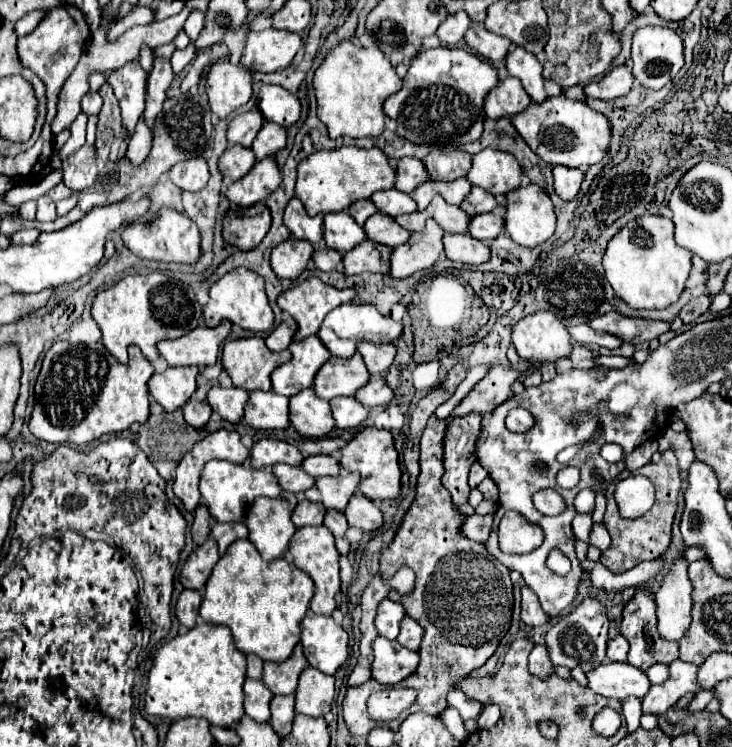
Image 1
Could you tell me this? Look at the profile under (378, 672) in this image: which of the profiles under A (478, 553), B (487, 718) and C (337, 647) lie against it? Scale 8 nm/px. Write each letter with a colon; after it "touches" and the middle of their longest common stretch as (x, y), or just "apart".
A: touches (415, 668)
B: apart
C: apart

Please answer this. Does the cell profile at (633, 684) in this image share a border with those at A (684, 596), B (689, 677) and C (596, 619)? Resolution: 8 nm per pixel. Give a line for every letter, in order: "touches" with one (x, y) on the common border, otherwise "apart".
A: apart
B: touches (647, 692)
C: touches (595, 667)

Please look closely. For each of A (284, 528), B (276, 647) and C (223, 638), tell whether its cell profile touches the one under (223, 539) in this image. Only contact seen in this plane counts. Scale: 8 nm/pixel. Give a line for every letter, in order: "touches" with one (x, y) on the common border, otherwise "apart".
A: touches (247, 528)
B: touches (232, 543)
C: apart

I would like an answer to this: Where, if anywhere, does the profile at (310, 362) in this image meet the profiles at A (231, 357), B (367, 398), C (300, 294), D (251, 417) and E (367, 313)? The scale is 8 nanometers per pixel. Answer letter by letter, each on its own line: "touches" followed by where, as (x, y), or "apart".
A: touches (277, 367)
B: apart
C: touches (304, 337)
D: touches (280, 393)
E: touches (324, 345)

